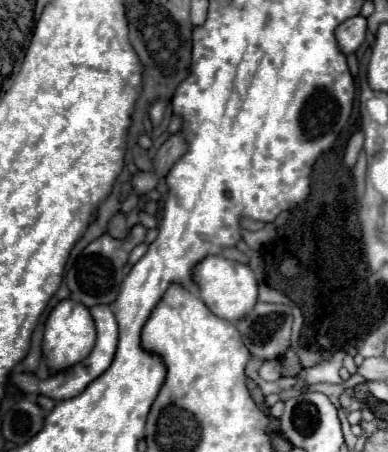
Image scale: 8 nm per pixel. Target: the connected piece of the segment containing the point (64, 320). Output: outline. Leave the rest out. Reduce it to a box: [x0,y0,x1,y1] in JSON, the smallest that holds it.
[42,300,96,374]

